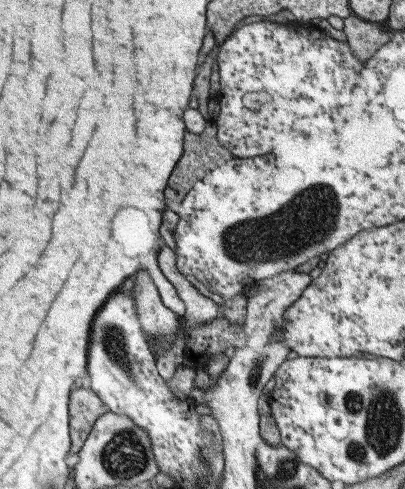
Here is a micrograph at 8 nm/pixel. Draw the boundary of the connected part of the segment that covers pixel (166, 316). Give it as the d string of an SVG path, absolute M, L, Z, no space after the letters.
M148 271L137 272L132 296L136 300L141 327L153 336L154 344L160 341L166 348L172 344L172 336L180 323L180 316L162 302L159 288L152 282Z

